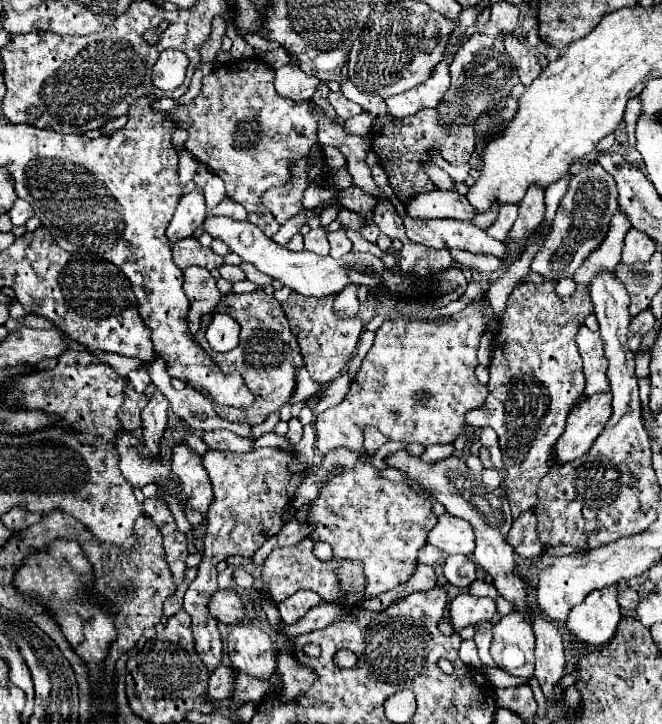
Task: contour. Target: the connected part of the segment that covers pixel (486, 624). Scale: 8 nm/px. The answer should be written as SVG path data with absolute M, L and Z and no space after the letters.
M482 620L482 622L476 626L474 642L476 642L476 646L478 646L478 656L480 656L482 664L486 664L486 666L494 666L494 660L490 660L490 654L488 654L490 640L492 640L492 620Z

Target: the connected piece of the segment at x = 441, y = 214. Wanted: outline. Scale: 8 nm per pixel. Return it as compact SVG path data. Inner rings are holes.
M430 190L414 194L404 202L406 214L412 218L436 219L456 218L456 220L472 220L476 216L474 208L466 196L454 190Z

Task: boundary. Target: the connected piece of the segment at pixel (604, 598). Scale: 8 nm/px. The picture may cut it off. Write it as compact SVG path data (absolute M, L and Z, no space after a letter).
M608 586L590 592L582 604L574 606L568 614L566 626L578 642L600 646L614 636L620 616L618 586Z

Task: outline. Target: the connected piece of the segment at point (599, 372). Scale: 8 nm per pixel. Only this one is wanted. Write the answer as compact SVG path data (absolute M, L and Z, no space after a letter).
M582 324L576 332L576 346L584 360L584 376L586 376L586 392L584 394L590 396L596 392L608 392L610 390L608 376L606 376L608 360L604 356L602 336L594 334L592 330L586 328L586 324Z

